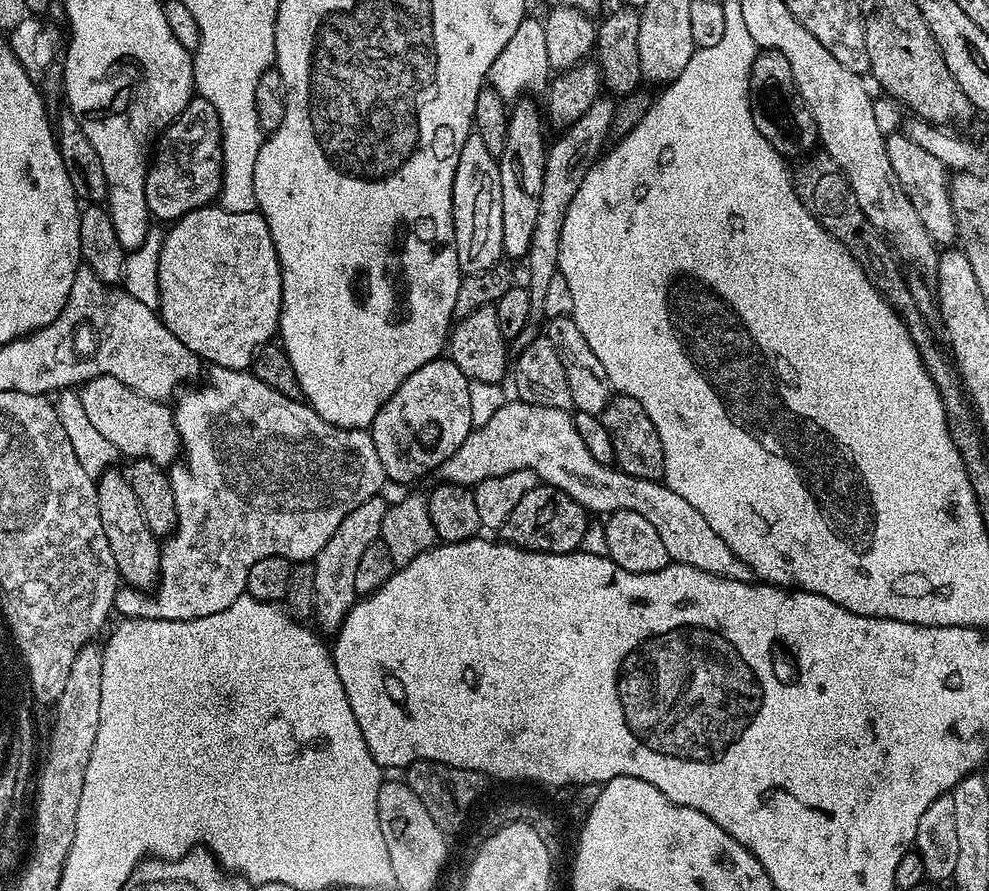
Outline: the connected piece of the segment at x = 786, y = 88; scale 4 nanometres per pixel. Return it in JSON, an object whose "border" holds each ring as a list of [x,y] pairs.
{"border":[[[765,48],[757,51],[752,67],[750,95],[754,105],[754,126],[758,126],[758,134],[762,134],[762,138],[766,138],[766,142],[770,142],[770,146],[774,146],[774,150],[781,157],[800,158],[817,147],[818,137],[814,118],[794,82],[790,62],[786,62],[785,56],[778,54],[778,50]]]}

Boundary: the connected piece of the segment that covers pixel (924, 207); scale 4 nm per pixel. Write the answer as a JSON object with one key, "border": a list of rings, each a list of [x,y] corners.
{"border":[[[897,130],[891,133],[885,139],[884,145],[886,146],[886,158],[890,158],[890,166],[894,166],[894,174],[898,174],[898,182],[902,186],[902,190],[906,190],[906,198],[910,198],[914,210],[918,210],[918,218],[922,218],[922,226],[926,226],[932,241],[937,246],[951,245],[957,239],[957,234],[954,210],[952,209],[949,169],[945,168],[938,158],[934,158],[934,154],[929,154],[928,151],[922,150],[922,146],[916,145],[915,142],[910,142],[910,138],[906,138],[903,131]]]}

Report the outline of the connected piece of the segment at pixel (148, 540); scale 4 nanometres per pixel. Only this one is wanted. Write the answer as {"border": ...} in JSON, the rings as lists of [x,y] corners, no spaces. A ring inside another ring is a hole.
{"border":[[[109,470],[101,473],[96,480],[96,493],[98,514],[102,514],[102,530],[106,530],[106,538],[110,542],[110,554],[114,554],[114,562],[120,571],[121,581],[130,588],[155,589],[156,582],[160,579],[162,544],[152,533],[150,526],[146,526],[146,518],[142,518],[138,498],[134,490],[130,490],[130,482],[123,471]]]}

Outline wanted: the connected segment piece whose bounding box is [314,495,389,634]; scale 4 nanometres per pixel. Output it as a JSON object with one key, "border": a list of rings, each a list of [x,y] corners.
{"border":[[[383,495],[366,498],[342,518],[338,530],[330,534],[330,542],[322,546],[322,550],[316,555],[314,561],[314,590],[316,591],[316,606],[314,620],[317,620],[329,634],[335,633],[344,624],[344,618],[348,615],[352,605],[358,597],[354,590],[354,577],[358,562],[362,559],[362,553],[370,542],[379,540],[382,530],[382,518],[386,518],[386,510],[389,501]]]}

